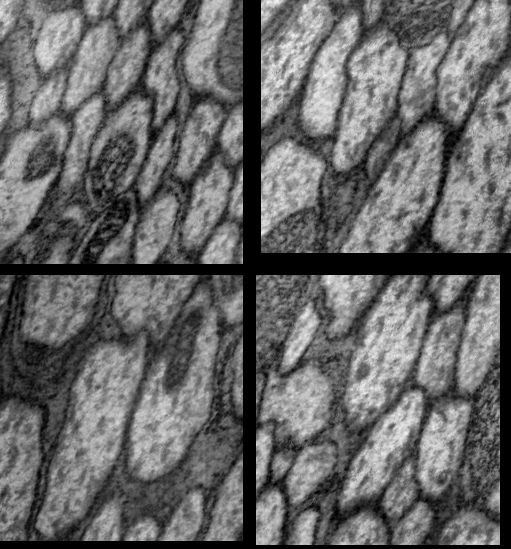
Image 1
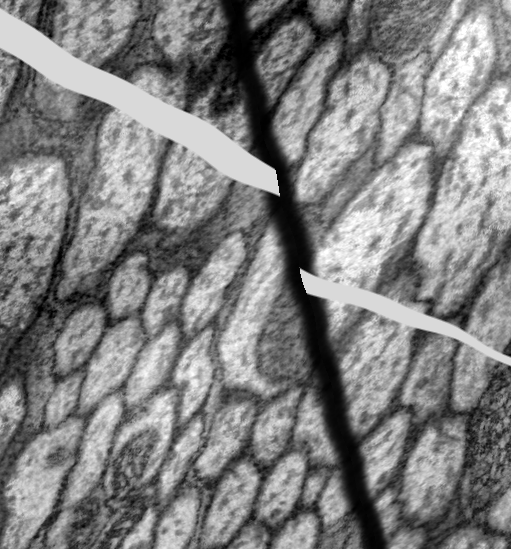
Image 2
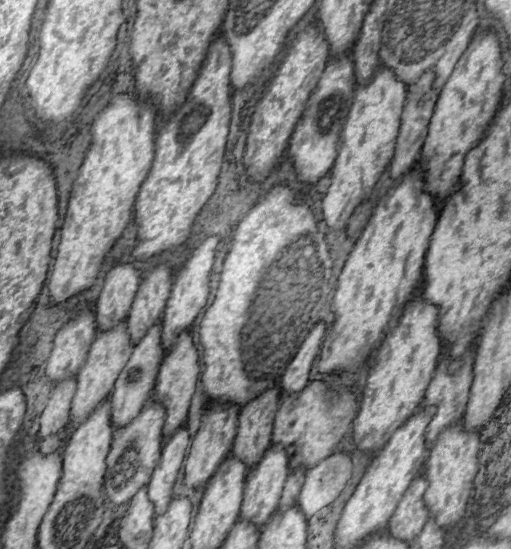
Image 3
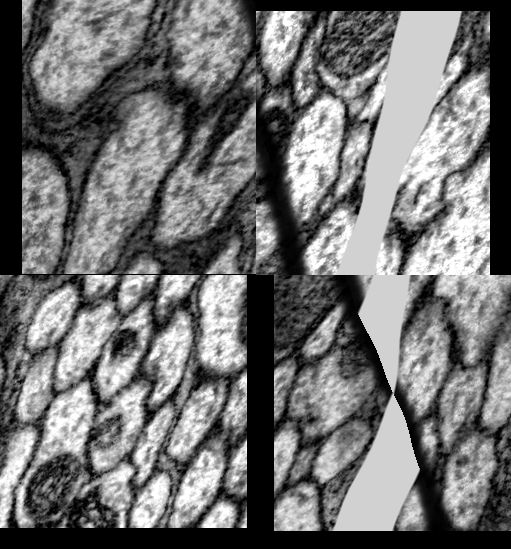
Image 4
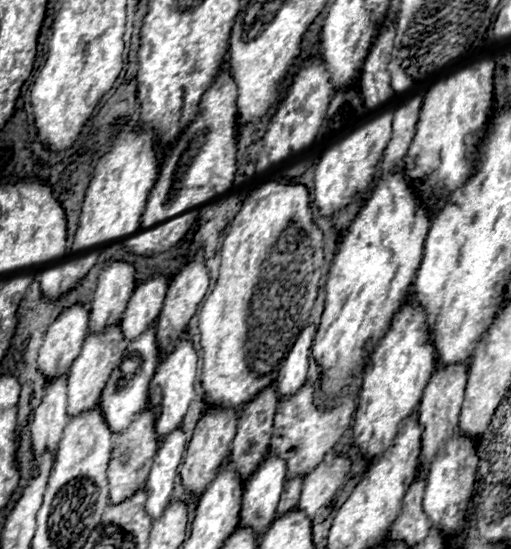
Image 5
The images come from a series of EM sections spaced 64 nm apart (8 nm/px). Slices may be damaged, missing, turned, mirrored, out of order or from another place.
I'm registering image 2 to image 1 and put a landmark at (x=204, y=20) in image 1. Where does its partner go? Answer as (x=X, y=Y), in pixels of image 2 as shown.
(x=242, y=309)

